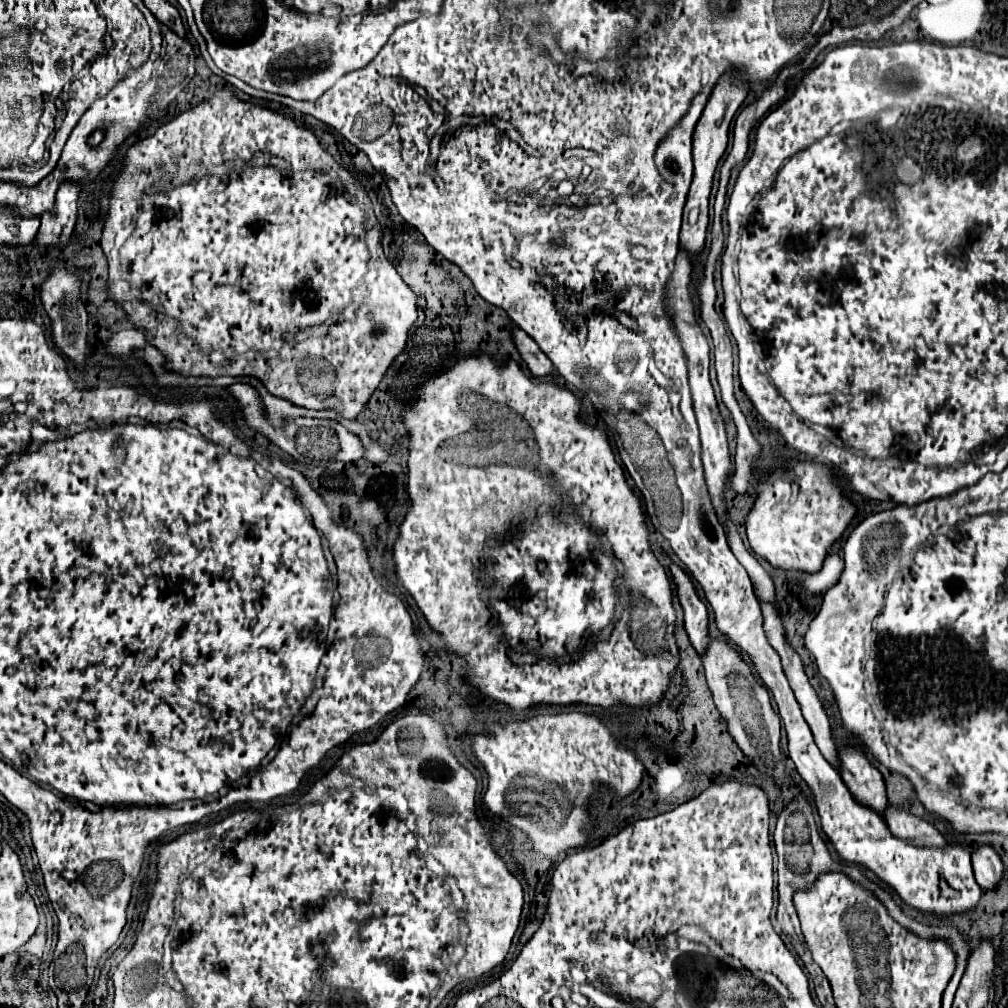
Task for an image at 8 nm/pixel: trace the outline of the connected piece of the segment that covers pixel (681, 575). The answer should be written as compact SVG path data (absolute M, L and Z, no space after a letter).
M670 560L670 574L672 574L672 580L676 584L678 600L680 600L682 610L684 610L684 624L686 624L686 632L690 636L690 642L698 652L702 652L706 646L706 640L708 640L706 606L700 602L690 576L672 560Z

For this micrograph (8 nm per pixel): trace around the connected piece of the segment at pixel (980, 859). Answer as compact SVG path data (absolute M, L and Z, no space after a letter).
M978 844L972 852L972 866L976 882L982 888L996 888L1002 878L1004 864L992 844Z

